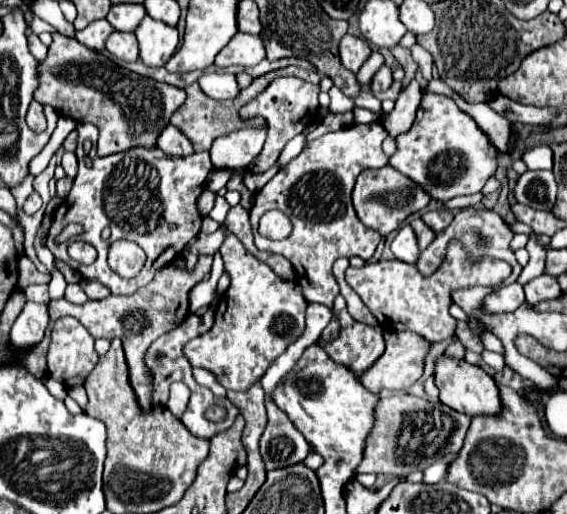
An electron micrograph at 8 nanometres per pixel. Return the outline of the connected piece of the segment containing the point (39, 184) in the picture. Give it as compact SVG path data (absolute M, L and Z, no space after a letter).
M56 156L50 160L50 164L48 164L48 168L44 170L44 172L40 172L36 178L34 178L34 190L42 196L42 200L44 200L44 206L50 202L50 194L48 194L48 182L52 180L52 176L54 176L54 171L58 166L58 160Z

